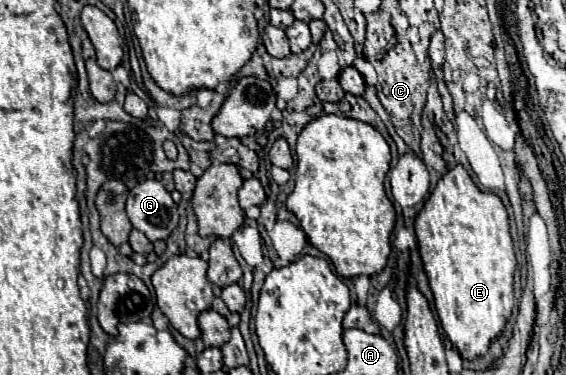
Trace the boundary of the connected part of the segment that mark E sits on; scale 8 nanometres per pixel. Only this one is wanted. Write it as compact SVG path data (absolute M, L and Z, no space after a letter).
M458 163L440 177L414 229L446 337L462 357L484 355L490 341L504 331L514 307L516 257L504 203L496 193L478 189Z

